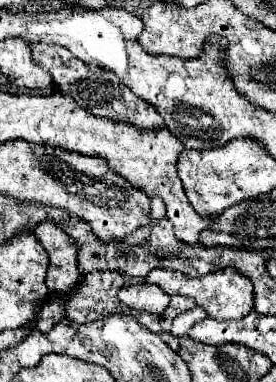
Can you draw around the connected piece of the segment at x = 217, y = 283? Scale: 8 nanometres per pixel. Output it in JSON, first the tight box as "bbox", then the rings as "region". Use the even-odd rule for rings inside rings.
{"bbox":[147,268,255,320],"region":[[[155,268],[147,274],[147,282],[161,286],[167,294],[183,294],[183,296],[195,298],[197,304],[207,312],[207,316],[215,320],[241,320],[255,308],[253,284],[247,276],[243,276],[235,268],[221,268],[201,278],[187,278],[175,270]]]}

